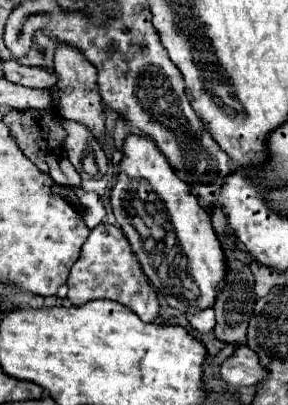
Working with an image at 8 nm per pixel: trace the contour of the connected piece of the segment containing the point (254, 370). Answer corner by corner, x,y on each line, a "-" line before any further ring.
248,345
236,347
236,351
222,363
220,375
226,383
242,387
242,385
258,385
268,379
268,369
260,367
256,353

